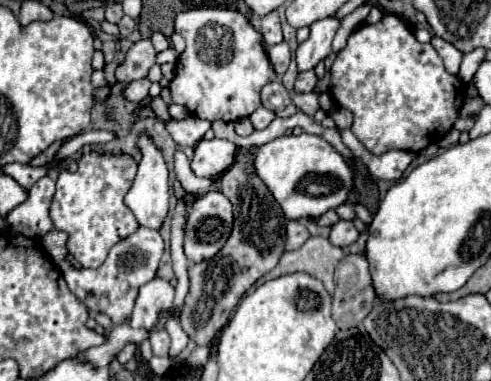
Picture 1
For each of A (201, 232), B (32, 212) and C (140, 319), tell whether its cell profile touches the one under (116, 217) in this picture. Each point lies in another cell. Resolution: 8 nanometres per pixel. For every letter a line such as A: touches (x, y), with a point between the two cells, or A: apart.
A: apart
B: touches (49, 206)
C: apart

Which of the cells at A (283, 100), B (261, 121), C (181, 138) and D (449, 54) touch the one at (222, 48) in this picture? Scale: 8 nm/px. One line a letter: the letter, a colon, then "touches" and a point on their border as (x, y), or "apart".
A: touches (263, 87)
B: touches (254, 110)
C: touches (199, 117)
D: apart

